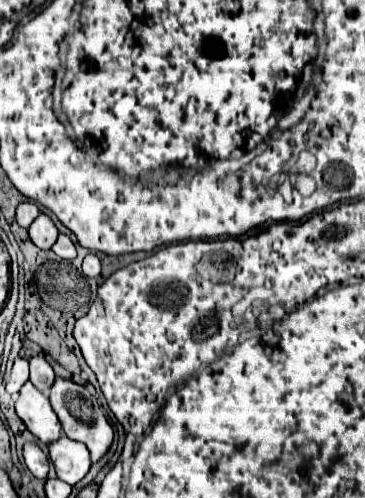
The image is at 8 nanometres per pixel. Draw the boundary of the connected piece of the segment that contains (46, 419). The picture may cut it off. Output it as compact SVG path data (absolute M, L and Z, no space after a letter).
M27 381L21 389L21 395L15 403L15 411L19 419L25 423L25 427L45 445L51 445L61 437L61 423L51 411L49 399L35 389L31 381Z

